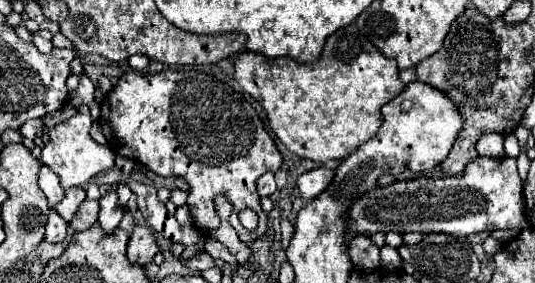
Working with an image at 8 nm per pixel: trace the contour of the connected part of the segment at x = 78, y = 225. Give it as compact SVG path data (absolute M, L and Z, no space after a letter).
M85 199L81 205L79 205L79 211L75 213L73 221L69 223L75 231L85 231L89 229L95 221L97 221L97 215L99 215L99 201L91 201L91 199Z

